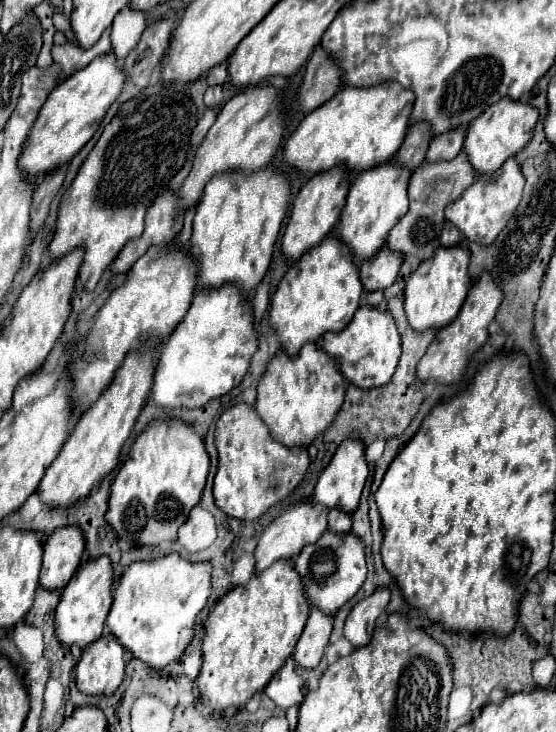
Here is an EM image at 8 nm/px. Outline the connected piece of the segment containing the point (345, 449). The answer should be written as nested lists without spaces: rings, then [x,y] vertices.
[[[353,434],[349,440],[343,440],[339,444],[339,448],[337,448],[335,456],[331,458],[329,466],[321,472],[319,482],[313,490],[313,502],[325,504],[329,508],[341,508],[345,512],[353,512],[359,504],[367,474],[369,474],[369,468],[367,468],[367,462],[365,462],[365,444],[359,436]]]

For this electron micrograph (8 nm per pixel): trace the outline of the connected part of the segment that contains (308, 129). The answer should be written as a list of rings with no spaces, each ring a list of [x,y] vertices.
[[[381,82],[367,88],[345,86],[329,102],[325,102],[323,106],[319,106],[317,110],[313,110],[303,118],[303,122],[297,126],[297,130],[285,144],[285,160],[299,170],[311,170],[311,172],[325,172],[335,164],[345,164],[349,170],[361,172],[377,164],[383,164],[397,154],[397,148],[401,148],[405,140],[409,128],[409,116],[413,110],[413,100],[415,100],[413,92],[403,90],[397,82],[385,82],[385,84]]]

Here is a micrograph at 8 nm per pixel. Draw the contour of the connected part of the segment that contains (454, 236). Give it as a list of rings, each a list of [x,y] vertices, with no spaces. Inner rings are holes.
[[[445,224],[443,232],[441,232],[441,246],[455,246],[461,242],[461,234],[457,232],[457,228],[453,228],[453,224]]]

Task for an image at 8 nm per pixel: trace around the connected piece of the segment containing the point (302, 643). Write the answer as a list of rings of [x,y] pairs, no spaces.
[[[313,606],[309,620],[305,624],[305,630],[295,646],[293,660],[303,668],[315,668],[329,642],[331,630],[333,630],[333,616]]]

